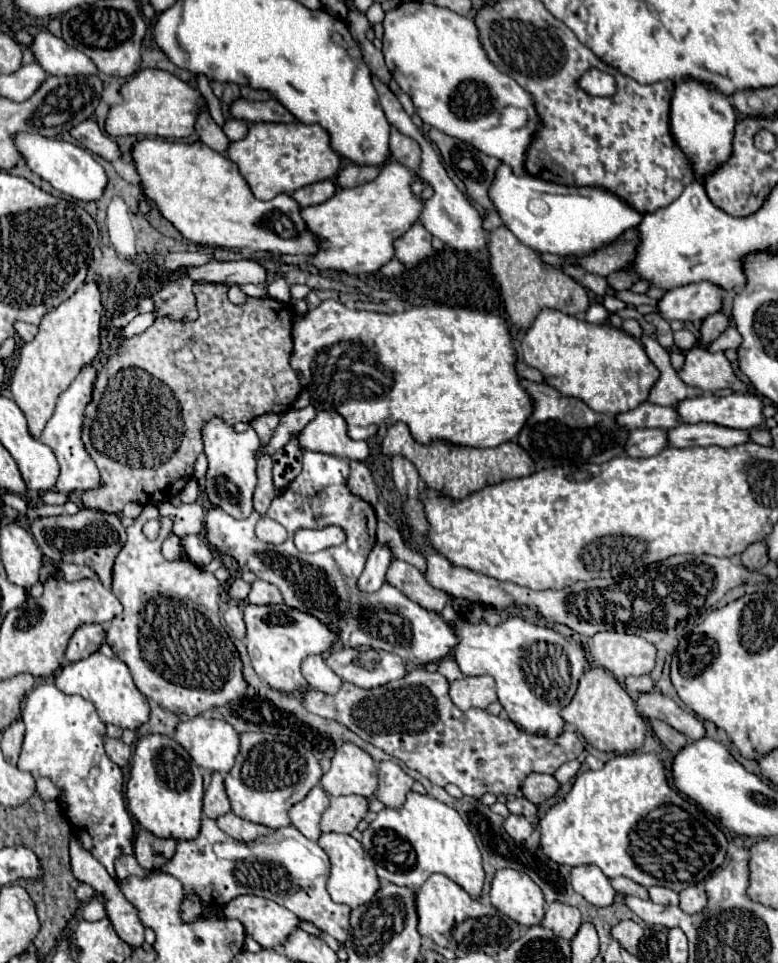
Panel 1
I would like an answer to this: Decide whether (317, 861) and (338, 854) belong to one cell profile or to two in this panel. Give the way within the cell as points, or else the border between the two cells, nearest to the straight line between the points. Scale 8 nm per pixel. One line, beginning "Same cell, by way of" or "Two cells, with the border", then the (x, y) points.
Two cells, with the border (317, 841), (330, 860), (330, 874), (328, 875), (326, 885), (329, 896), (331, 896), (333, 902), (350, 906), (352, 909)

